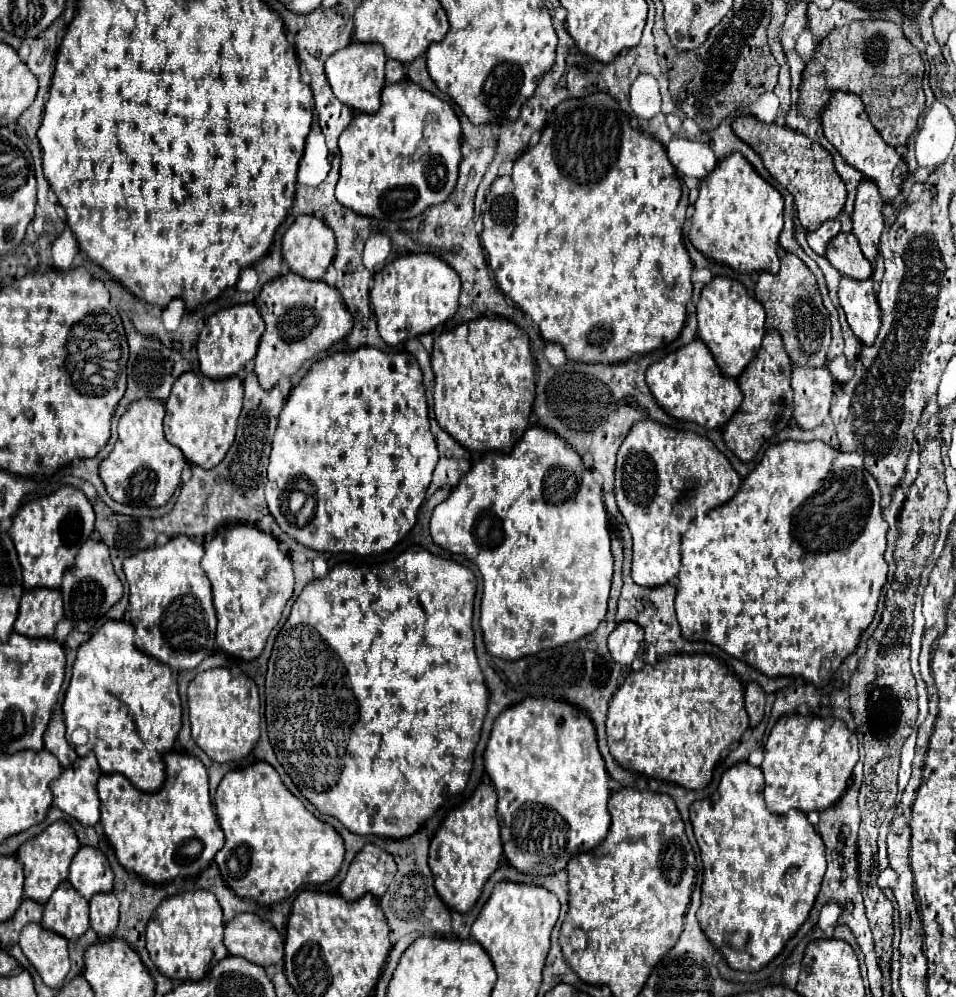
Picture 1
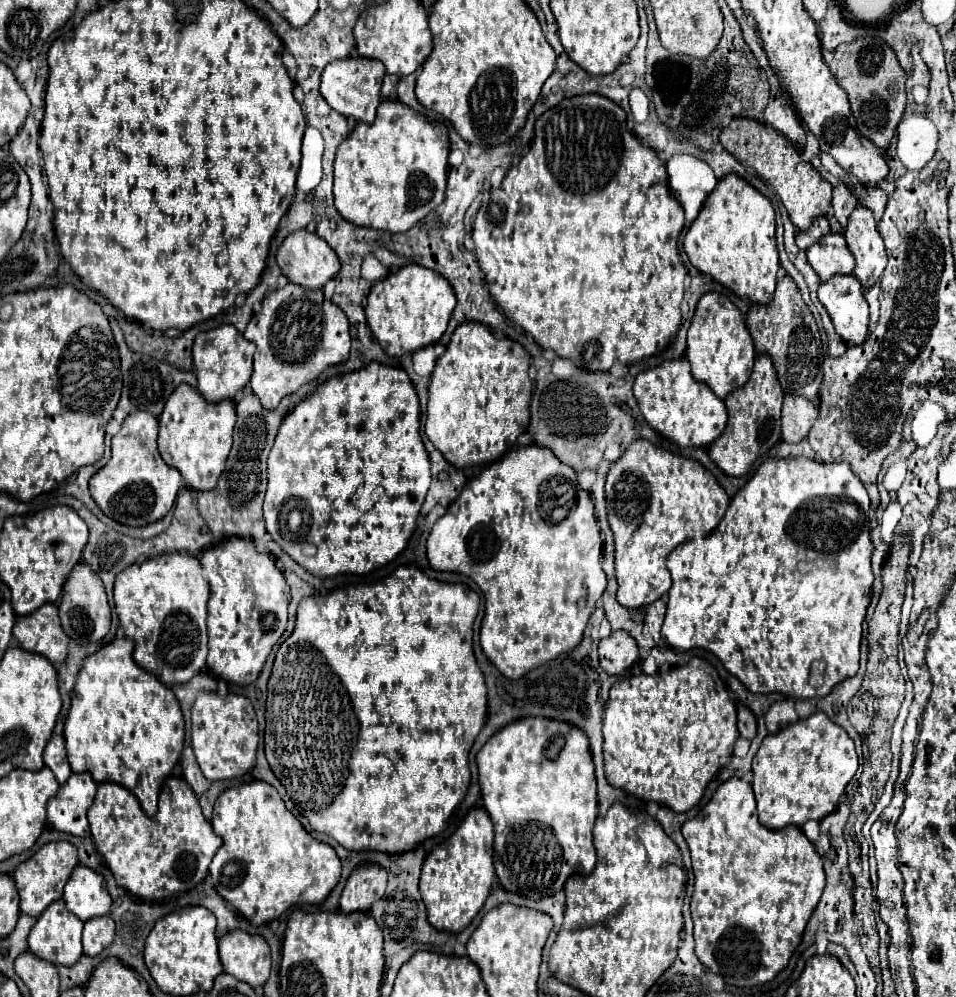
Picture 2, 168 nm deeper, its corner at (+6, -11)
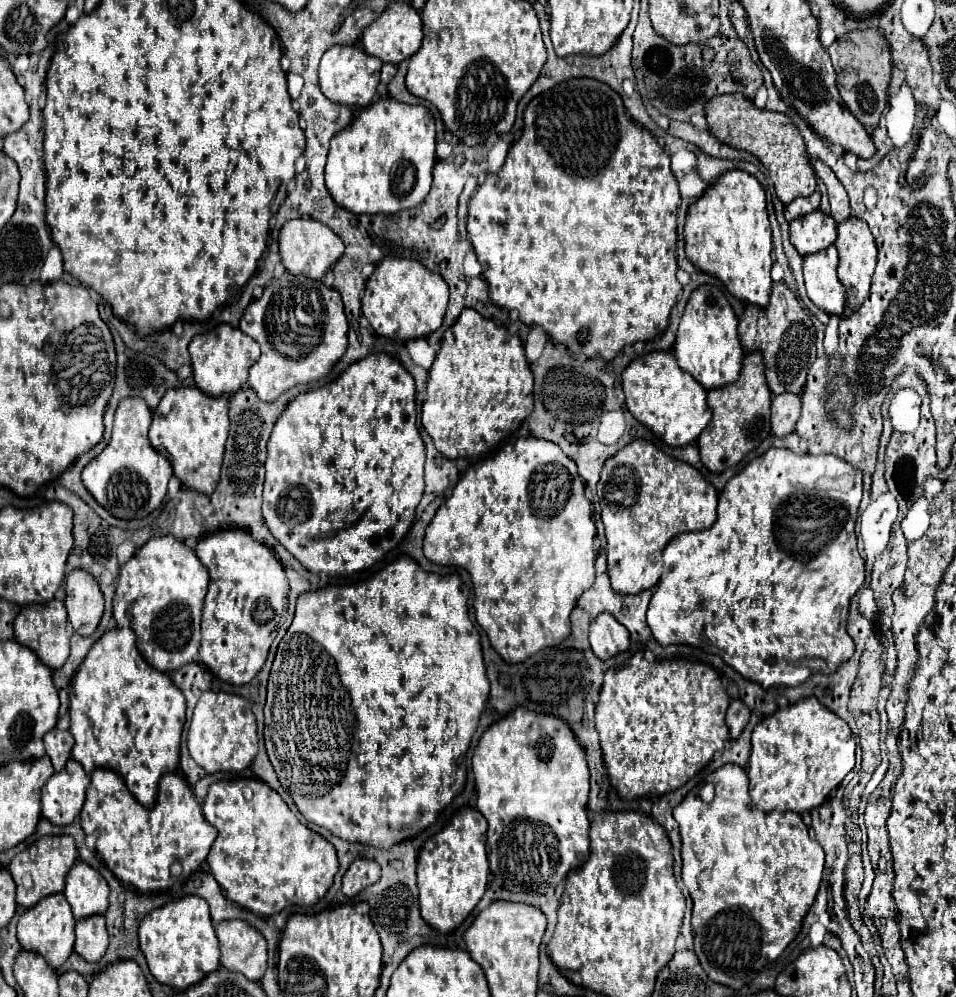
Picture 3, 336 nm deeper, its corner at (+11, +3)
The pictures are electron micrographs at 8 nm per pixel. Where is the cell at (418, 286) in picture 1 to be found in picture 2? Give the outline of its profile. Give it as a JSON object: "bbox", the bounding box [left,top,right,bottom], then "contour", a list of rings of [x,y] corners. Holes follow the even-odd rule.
{"bbox":[364,264,456,356],"contour":[[[410,264],[372,286],[364,312],[368,326],[384,352],[388,356],[402,356],[438,342],[446,332],[454,306],[456,294],[446,278],[434,270]]]}

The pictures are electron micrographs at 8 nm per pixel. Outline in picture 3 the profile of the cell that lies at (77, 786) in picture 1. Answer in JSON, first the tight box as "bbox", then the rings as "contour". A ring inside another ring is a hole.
{"bbox":[43,760,89,826],"contour":[[[69,760],[67,766],[61,772],[55,772],[43,786],[43,816],[57,826],[71,824],[83,808],[89,784],[89,774],[81,768],[81,764],[77,764],[77,760]]]}

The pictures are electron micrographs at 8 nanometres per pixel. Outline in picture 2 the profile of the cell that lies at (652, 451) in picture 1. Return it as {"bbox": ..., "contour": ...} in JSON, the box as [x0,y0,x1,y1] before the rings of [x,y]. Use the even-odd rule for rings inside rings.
{"bbox":[606,440,728,608],"contour":[[[648,440],[632,442],[606,478],[608,524],[616,544],[618,602],[638,608],[666,594],[672,586],[666,558],[686,538],[678,516],[704,516],[704,536],[708,536],[724,518],[728,504],[728,494],[700,462],[674,456]]]}

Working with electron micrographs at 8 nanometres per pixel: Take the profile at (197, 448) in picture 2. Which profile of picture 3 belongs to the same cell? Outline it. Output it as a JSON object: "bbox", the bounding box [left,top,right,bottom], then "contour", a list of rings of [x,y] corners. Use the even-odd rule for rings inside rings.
{"bbox":[149,388,229,492],"contour":[[[173,388],[165,392],[153,412],[149,430],[151,446],[165,456],[183,486],[199,492],[213,492],[219,480],[225,440],[229,434],[229,400],[227,396],[207,396],[199,388]]]}

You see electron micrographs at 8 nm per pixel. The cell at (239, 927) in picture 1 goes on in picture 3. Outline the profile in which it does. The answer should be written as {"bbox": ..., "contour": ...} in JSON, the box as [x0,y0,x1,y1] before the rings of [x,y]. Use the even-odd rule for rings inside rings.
{"bbox":[215,920,267,980],"contour":[[[225,920],[215,928],[221,964],[227,970],[237,970],[249,980],[261,980],[267,968],[267,942],[263,934],[245,920]]]}

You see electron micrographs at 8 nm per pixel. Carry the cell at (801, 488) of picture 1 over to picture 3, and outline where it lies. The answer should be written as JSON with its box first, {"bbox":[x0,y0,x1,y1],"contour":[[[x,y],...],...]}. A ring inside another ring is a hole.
{"bbox":[647,448,865,688],"contour":[[[769,448],[763,456],[751,460],[739,474],[735,474],[719,494],[719,512],[717,520],[711,528],[701,532],[689,532],[675,536],[665,552],[663,552],[663,574],[659,584],[655,586],[649,610],[647,610],[647,624],[655,636],[655,640],[663,646],[667,644],[691,644],[703,648],[705,652],[717,654],[725,664],[735,668],[743,678],[761,684],[763,688],[771,686],[799,686],[805,682],[813,668],[807,666],[807,660],[821,658],[827,662],[827,672],[833,672],[839,664],[853,656],[855,644],[847,634],[847,618],[849,618],[849,604],[851,598],[859,592],[865,582],[865,562],[857,552],[857,538],[855,538],[855,520],[857,508],[861,502],[861,472],[853,468],[849,462],[841,460],[835,454],[795,454],[783,448]]]}

